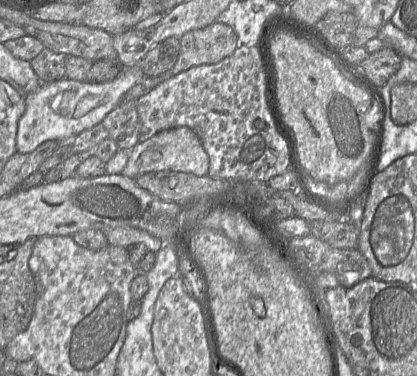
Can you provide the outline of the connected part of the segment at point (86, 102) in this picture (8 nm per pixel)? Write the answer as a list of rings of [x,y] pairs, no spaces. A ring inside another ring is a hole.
[[[138,64],[134,67],[123,68],[115,79],[103,83],[76,81],[68,78],[42,83],[35,92],[25,96],[26,110],[19,120],[16,135],[17,152],[31,153],[42,143],[49,140],[58,142],[71,141],[82,131],[101,123],[104,117],[123,100],[126,92],[142,80],[143,77],[149,76],[144,76]]]

